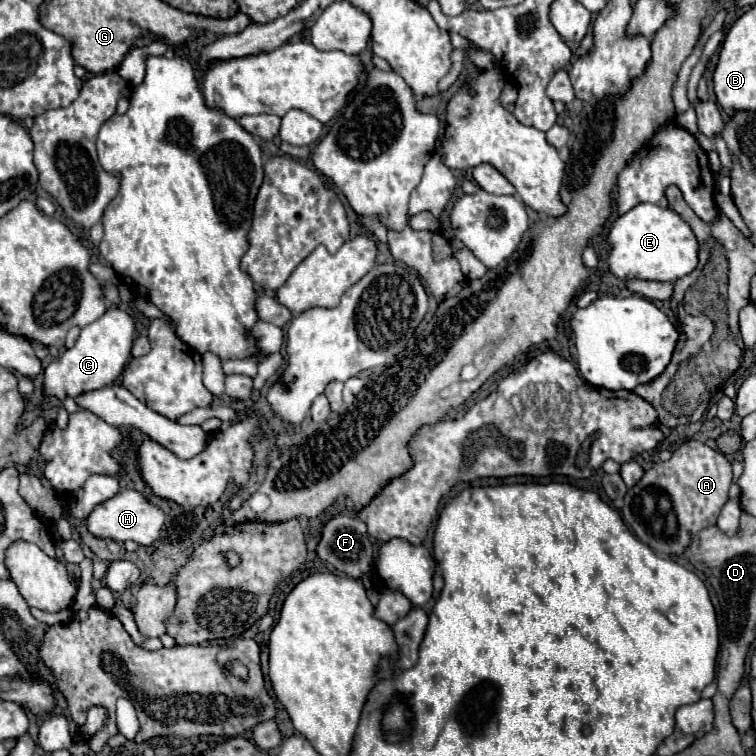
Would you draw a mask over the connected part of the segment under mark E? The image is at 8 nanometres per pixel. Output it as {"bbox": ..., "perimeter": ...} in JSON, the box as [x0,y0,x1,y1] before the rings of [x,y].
{"bbox":[606,204,698,282],"perimeter":[[[638,204],[626,214],[620,214],[616,220],[612,220],[606,242],[610,246],[608,252],[608,268],[618,280],[660,280],[660,282],[676,282],[678,278],[690,274],[698,264],[698,242],[690,226],[672,210],[672,208],[660,208],[656,204]]]}

